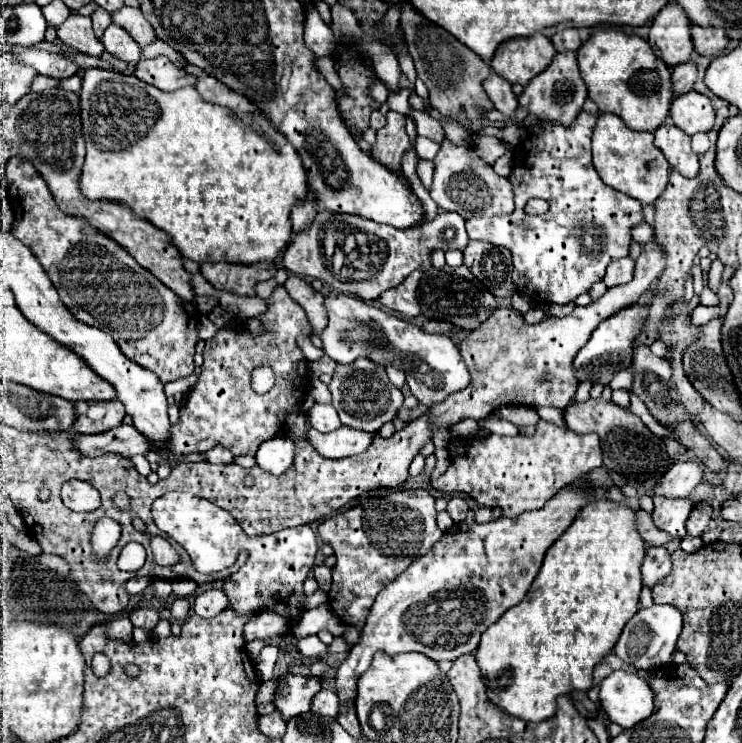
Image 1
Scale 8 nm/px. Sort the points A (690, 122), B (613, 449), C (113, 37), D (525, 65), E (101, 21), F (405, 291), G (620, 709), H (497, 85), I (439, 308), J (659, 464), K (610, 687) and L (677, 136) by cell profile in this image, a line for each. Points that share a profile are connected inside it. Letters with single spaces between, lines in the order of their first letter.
A
B J
C
D
E
F
G K
H
I
L

